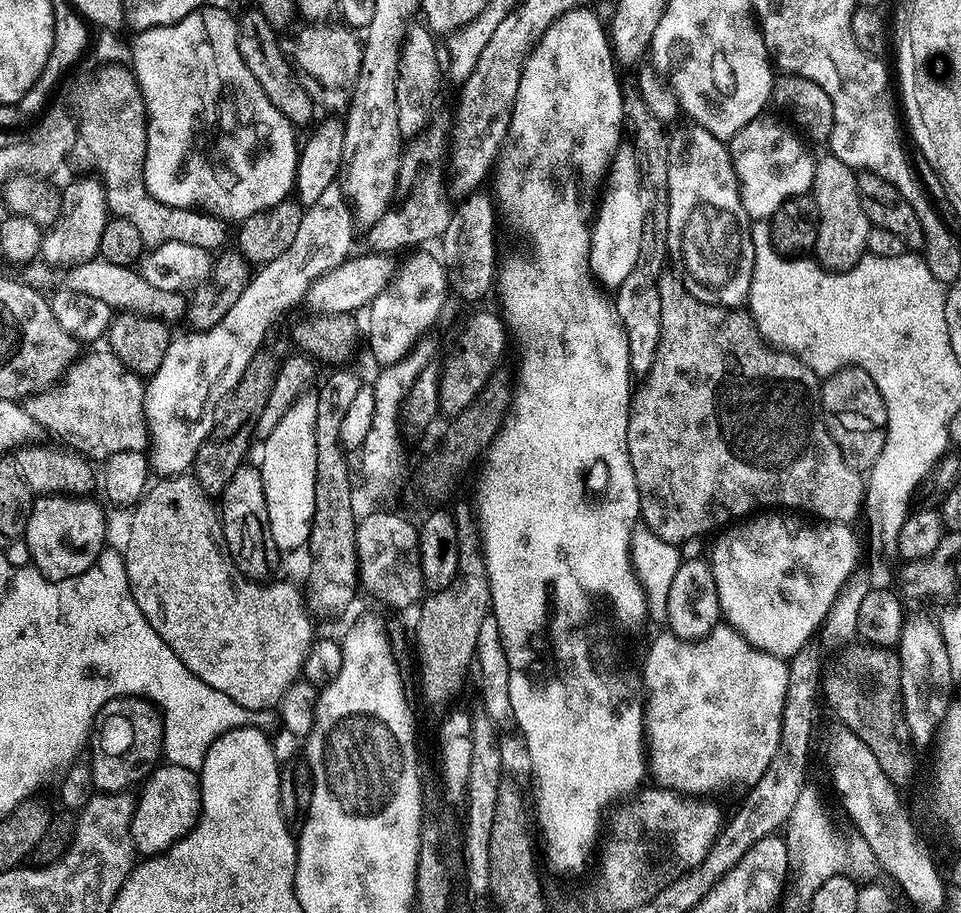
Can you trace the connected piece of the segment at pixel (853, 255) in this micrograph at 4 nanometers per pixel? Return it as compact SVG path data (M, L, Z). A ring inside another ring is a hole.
M825 154L815 161L811 195L816 195L818 227L814 256L830 272L846 272L853 268L866 252L866 238L870 227L866 210L860 201L860 181L857 173L836 156ZM820 215L820 216L819 216Z

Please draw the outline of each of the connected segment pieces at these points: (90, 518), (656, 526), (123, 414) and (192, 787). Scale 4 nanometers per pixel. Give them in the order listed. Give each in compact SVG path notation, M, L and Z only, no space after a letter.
M40 494L32 501L30 518L22 537L29 548L31 563L48 580L83 576L106 547L106 508L88 494Z
M687 294L679 295L661 295L660 341L656 343L656 357L652 368L643 379L645 380L644 389L641 392L639 389L635 393L634 411L628 417L628 453L632 459L632 469L640 495L640 520L642 523L650 530L654 530L654 534L658 534L658 538L677 546L684 546L687 540L692 540L695 536L704 536L707 532L712 531L715 533L717 530L731 525L737 518L747 517L757 510L809 512L812 515L809 517L819 518L824 522L851 525L852 519L856 515L858 517L861 515L866 480L861 473L846 466L846 462L842 458L842 450L838 450L834 438L828 433L828 427L824 424L820 411L821 377L811 372L791 353L781 352L765 343L760 333L756 331L751 315L740 310L727 310L703 304Z
M111 350L103 351L92 352L89 356L83 355L75 372L72 372L72 382L68 383L64 392L60 392L60 396L48 398L48 404L46 404L46 398L36 400L27 412L33 425L41 424L46 431L56 435L53 437L59 438L65 445L76 451L83 452L92 462L108 461L112 455L120 454L122 451L144 452L150 444L148 418L144 413L145 381L139 374L127 368Z
M164 762L148 773L140 790L132 809L132 847L141 857L158 856L199 821L200 780L193 769Z

